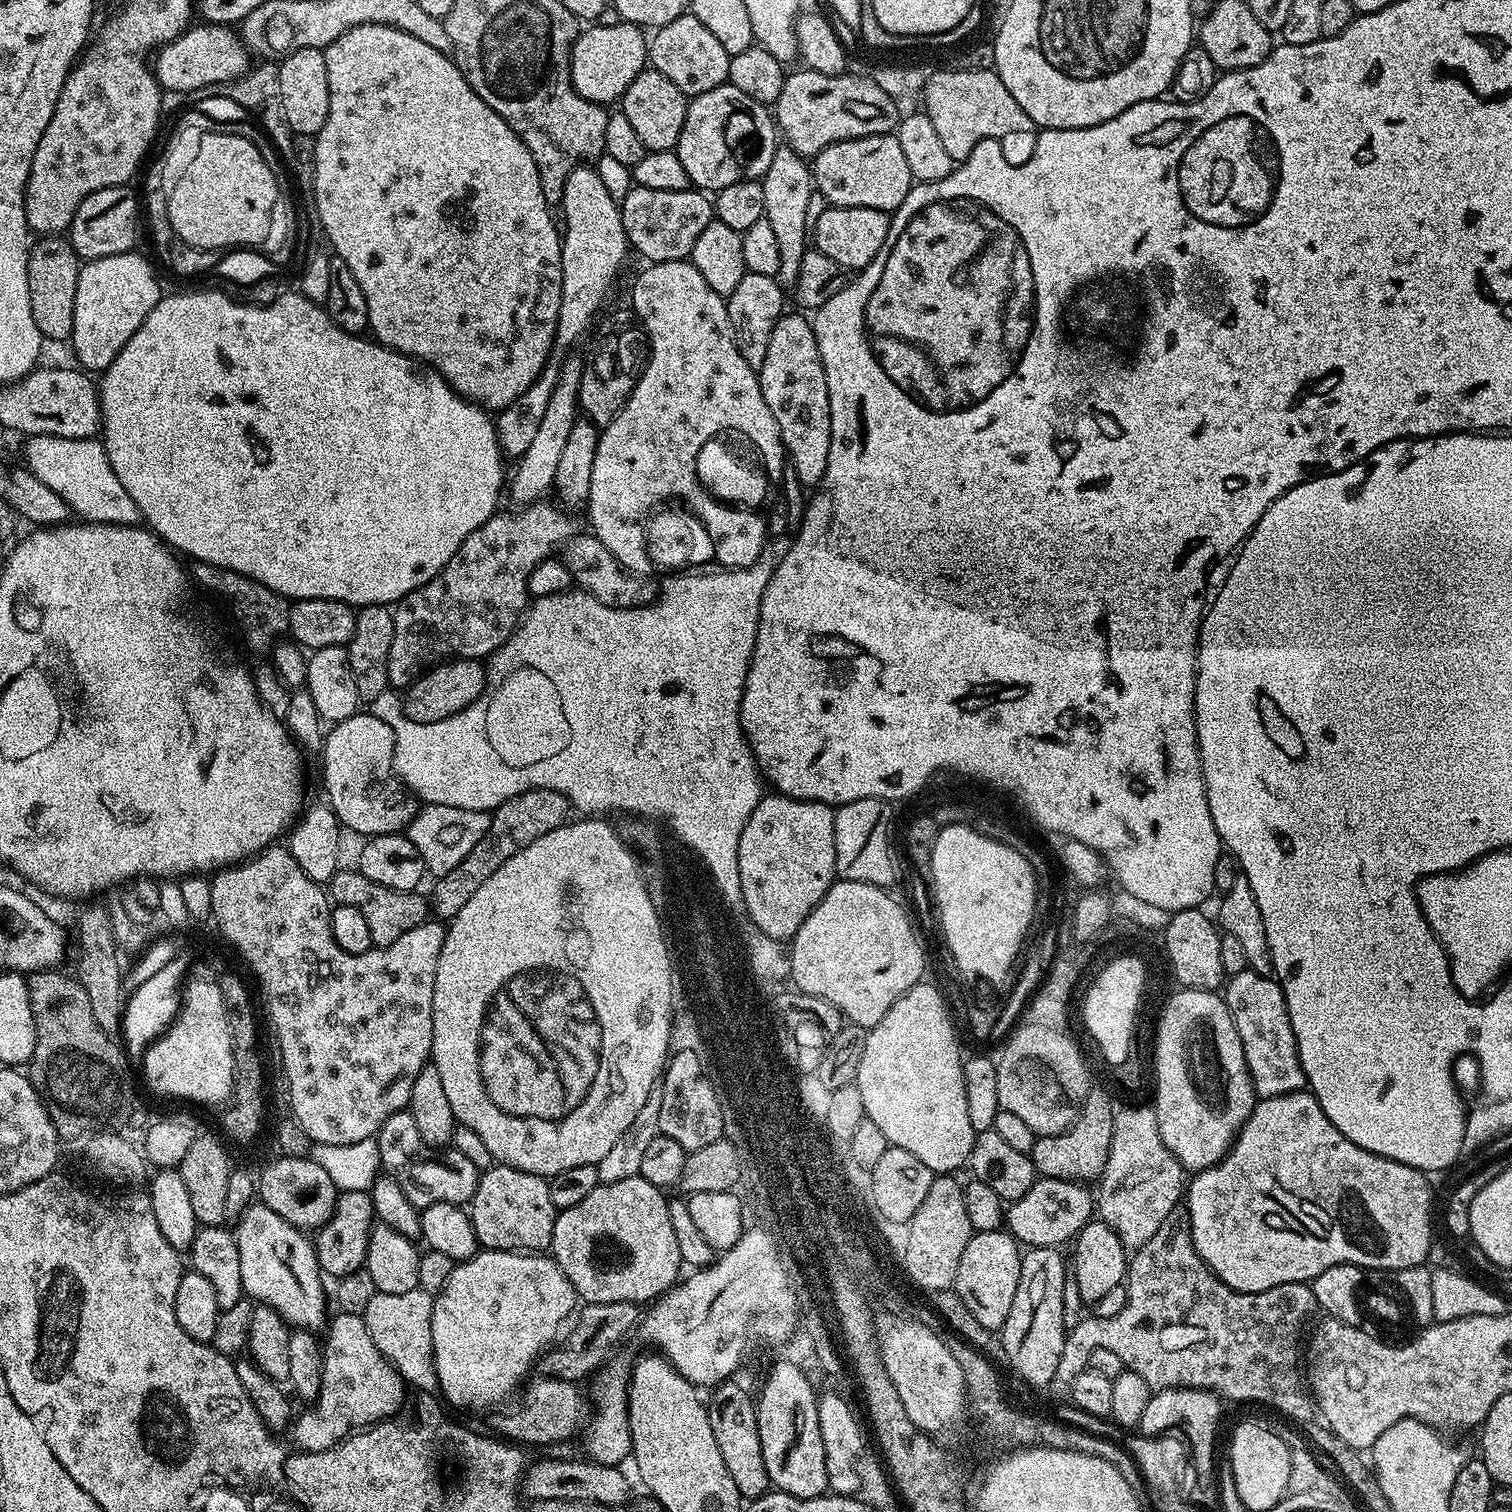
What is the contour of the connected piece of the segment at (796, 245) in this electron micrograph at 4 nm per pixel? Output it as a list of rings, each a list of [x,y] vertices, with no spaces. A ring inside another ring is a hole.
[[[777,147],[774,158],[770,158],[770,170],[760,180],[762,194],[766,201],[764,219],[770,222],[778,242],[778,274],[781,288],[791,289],[798,282],[798,269],[802,266],[802,254],[810,247],[810,234],[806,230],[806,209],[810,194],[814,191],[814,181],[809,161],[799,156],[793,148]]]

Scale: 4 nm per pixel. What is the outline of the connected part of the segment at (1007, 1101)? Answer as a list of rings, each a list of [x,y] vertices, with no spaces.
[[[1027,1022],[1019,1025],[1007,1039],[1008,1043],[998,1056],[997,1087],[1001,1111],[1017,1115],[1037,1136],[1056,1136],[1076,1120],[1081,1105],[1090,1091],[1088,1070],[1075,1042],[1052,1024]]]

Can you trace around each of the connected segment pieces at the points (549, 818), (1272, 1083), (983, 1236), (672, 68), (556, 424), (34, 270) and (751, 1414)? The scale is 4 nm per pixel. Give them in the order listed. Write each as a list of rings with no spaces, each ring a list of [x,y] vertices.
[[[545,788],[526,790],[526,794],[518,794],[502,802],[502,806],[494,810],[490,830],[486,830],[474,850],[470,850],[470,854],[466,854],[466,858],[462,858],[462,862],[458,862],[454,870],[443,873],[437,879],[440,881],[433,886],[432,896],[430,895],[431,911],[440,918],[456,916],[458,910],[462,910],[462,906],[470,902],[478,886],[482,886],[482,882],[486,882],[486,878],[490,878],[490,874],[494,874],[494,870],[498,870],[498,866],[506,862],[506,858],[514,858],[518,850],[526,850],[526,846],[530,846],[534,838],[542,838],[542,834],[550,834],[550,830],[558,830],[558,826],[569,823],[568,812],[570,813],[568,799],[558,790]]]
[[[1249,970],[1242,974],[1227,977],[1222,988],[1222,995],[1230,1014],[1234,1018],[1238,1038],[1242,1038],[1242,1054],[1246,1054],[1246,1066],[1257,1097],[1281,1096],[1291,1092],[1305,1091],[1306,1081],[1298,1058],[1294,1026],[1290,1026],[1290,1014],[1286,1010],[1286,998],[1282,994],[1280,983],[1272,976],[1263,976]]]
[[[1007,1230],[973,1231],[970,1242],[966,1242],[966,1250],[962,1250],[962,1259],[958,1261],[954,1289],[983,1327],[991,1330],[1003,1329],[1010,1314],[1010,1306],[1014,1306],[1014,1290],[1018,1290],[1021,1259],[1021,1245]]]
[[[690,14],[674,18],[674,22],[655,29],[648,40],[648,64],[655,71],[666,74],[666,78],[670,78],[670,82],[674,82],[674,86],[689,98],[706,94],[706,90],[714,90],[725,83],[729,59],[718,38],[714,38],[714,34],[710,34],[710,30]]]
[[[570,358],[561,363],[556,389],[550,396],[550,403],[546,406],[540,429],[536,431],[526,454],[522,454],[515,461],[516,473],[513,476],[511,473],[510,476],[512,500],[516,503],[513,505],[535,504],[537,500],[549,495],[554,482],[554,473],[558,471],[558,461],[561,458],[562,450],[566,447],[566,441],[570,439],[570,430],[574,430],[574,422],[578,418],[580,383],[585,370],[585,365],[582,365],[578,358],[572,360]]]
[[[40,238],[33,243],[32,253],[28,259],[30,274],[30,310],[34,310],[34,322],[38,326],[41,337],[48,340],[67,341],[74,330],[74,293],[78,290],[78,274],[81,259],[72,249],[71,243],[64,238]]]
[[[729,1378],[711,1389],[712,1397],[707,1397],[706,1407],[710,1418],[710,1430],[714,1430],[714,1438],[718,1442],[718,1450],[722,1453],[722,1462],[726,1462],[726,1470],[730,1470],[730,1478],[734,1478],[734,1486],[738,1486],[741,1497],[751,1502],[769,1491],[770,1485],[766,1474],[766,1462],[762,1462],[762,1442],[758,1438],[758,1422],[756,1421],[756,1400],[735,1379]]]

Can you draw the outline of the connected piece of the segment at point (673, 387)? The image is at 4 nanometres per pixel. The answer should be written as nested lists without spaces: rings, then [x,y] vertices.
[[[688,260],[649,263],[647,267],[632,288],[632,308],[636,311],[635,319],[648,337],[648,364],[620,413],[609,424],[603,425],[594,454],[594,470],[590,474],[590,494],[586,505],[588,520],[592,523],[591,535],[599,538],[602,546],[606,546],[606,550],[618,558],[620,565],[637,574],[651,573],[654,568],[652,559],[648,557],[646,525],[659,500],[680,502],[683,496],[688,496],[684,504],[690,500],[692,502],[688,508],[696,504],[692,515],[699,519],[708,516],[705,526],[715,551],[719,550],[720,544],[724,544],[724,540],[728,540],[724,532],[752,528],[752,524],[744,524],[744,520],[736,524],[736,506],[724,512],[724,504],[720,508],[716,508],[716,501],[708,504],[708,499],[713,496],[711,492],[704,496],[708,488],[700,492],[705,486],[696,472],[696,459],[702,446],[724,434],[720,432],[729,428],[732,432],[741,432],[750,443],[760,444],[761,450],[768,455],[766,473],[769,481],[780,482],[786,467],[786,453],[778,421],[774,414],[770,414],[766,398],[762,398],[757,369],[749,366],[738,350],[725,297],[710,290],[710,286],[706,286],[706,278],[702,278],[702,274],[698,274],[696,267]]]

